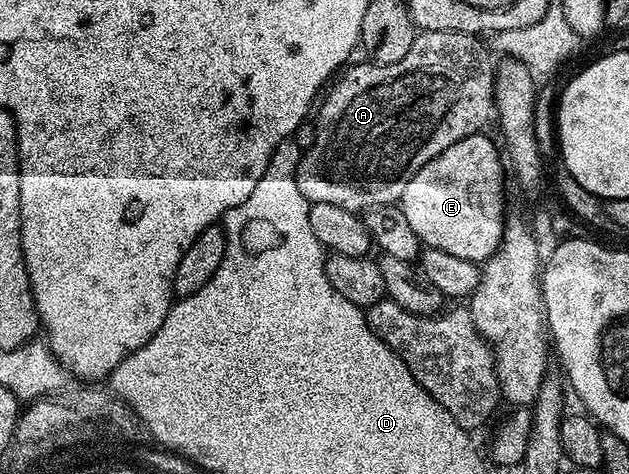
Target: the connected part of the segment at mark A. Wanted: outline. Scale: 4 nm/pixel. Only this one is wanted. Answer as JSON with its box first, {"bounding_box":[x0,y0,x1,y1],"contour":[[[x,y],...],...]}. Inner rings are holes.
{"bounding_box":[295,31,493,214],"contour":[[[420,31],[401,62],[366,62],[357,65],[348,76],[340,75],[339,85],[322,97],[323,105],[322,100],[318,105],[316,141],[300,155],[295,171],[295,181],[304,198],[311,204],[330,202],[360,214],[379,204],[394,204],[402,201],[407,183],[434,156],[461,138],[482,133],[487,119],[493,116],[493,96],[479,87],[492,64],[486,46],[479,40],[482,39],[478,35],[469,32]]]}

